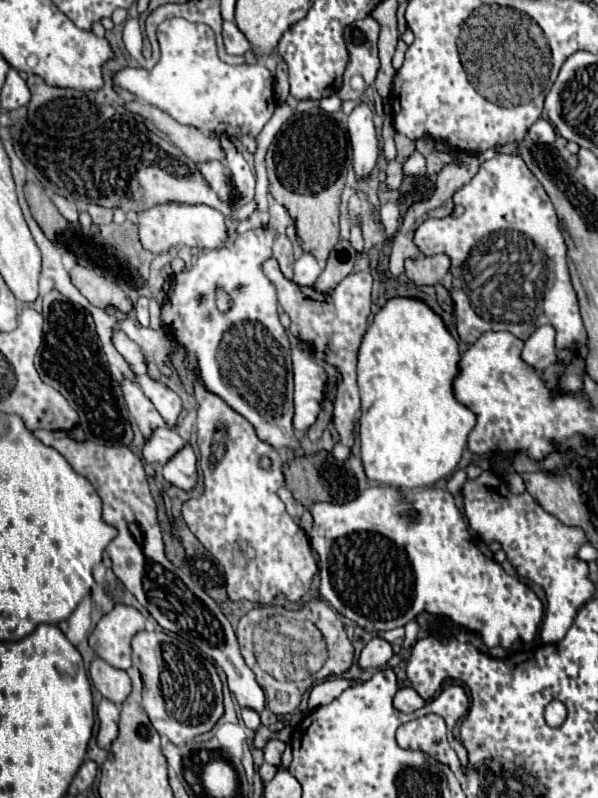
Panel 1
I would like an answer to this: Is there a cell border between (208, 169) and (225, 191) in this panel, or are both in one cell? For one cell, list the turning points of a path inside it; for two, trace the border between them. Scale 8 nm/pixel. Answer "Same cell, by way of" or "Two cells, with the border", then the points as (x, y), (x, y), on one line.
Same cell, by way of (218, 180)

